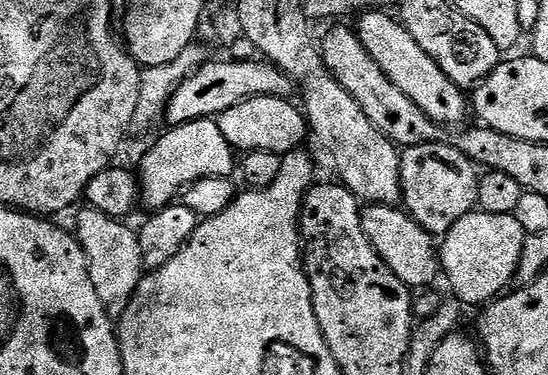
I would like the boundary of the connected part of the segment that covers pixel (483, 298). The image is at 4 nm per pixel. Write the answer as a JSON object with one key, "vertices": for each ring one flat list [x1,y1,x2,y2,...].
{"vertices":[[473,212,462,216,462,220,458,220,458,224,454,224,454,228,450,228,450,232,443,235,442,245,439,247,442,274,445,279,448,277,448,286,455,298,465,307,480,308,501,297,513,285,516,277,518,260,522,260,524,235,522,224,518,224,515,214]]}

